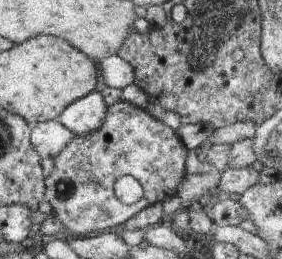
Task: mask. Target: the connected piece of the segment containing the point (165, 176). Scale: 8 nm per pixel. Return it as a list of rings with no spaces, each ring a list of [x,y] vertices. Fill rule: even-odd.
[[[120,100],[107,107],[107,115],[102,126],[91,135],[85,137],[75,136],[70,144],[57,156],[55,171],[45,177],[45,200],[50,202],[56,216],[64,224],[63,231],[73,236],[84,236],[90,232],[102,232],[106,228],[121,228],[131,216],[143,208],[162,203],[175,196],[178,184],[186,175],[184,162],[186,162],[187,148],[171,127],[161,120],[152,117],[146,109],[140,108],[128,101]],[[121,175],[136,177],[143,188],[143,195],[138,202],[131,205],[121,203],[113,192],[113,184]]]

